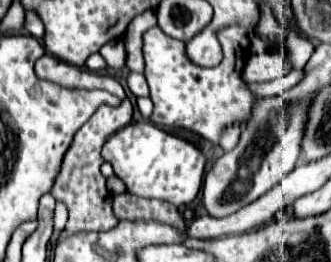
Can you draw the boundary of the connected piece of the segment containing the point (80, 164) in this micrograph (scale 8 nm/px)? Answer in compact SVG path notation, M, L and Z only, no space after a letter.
M124 99L124 101L120 101L118 107L100 105L96 109L96 113L78 129L78 133L64 157L58 179L50 191L58 201L64 201L70 211L68 223L58 237L58 243L62 243L66 237L72 237L74 233L90 233L90 231L102 233L102 231L110 231L118 225L118 219L112 211L112 195L106 189L106 177L100 173L100 165L104 161L100 155L100 149L106 143L106 139L110 135L114 135L116 131L120 131L122 127L126 127L130 123L130 119L132 119L132 103L128 99Z

